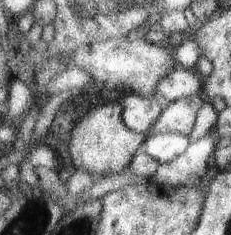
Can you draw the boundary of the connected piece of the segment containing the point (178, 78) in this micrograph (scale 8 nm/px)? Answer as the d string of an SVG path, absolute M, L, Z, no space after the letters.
M178 66L161 84L158 84L155 94L163 96L172 102L185 97L199 95L204 86L205 78L198 72Z

